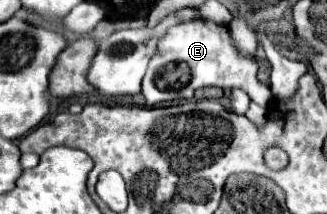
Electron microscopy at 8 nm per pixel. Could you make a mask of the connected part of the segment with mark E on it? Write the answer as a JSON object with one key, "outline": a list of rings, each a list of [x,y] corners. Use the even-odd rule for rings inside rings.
{"outline":[[[193,19],[185,25],[169,29],[169,33],[161,39],[161,45],[157,47],[157,53],[153,55],[143,79],[141,93],[145,95],[147,105],[157,105],[165,101],[191,99],[193,93],[203,87],[221,87],[225,91],[244,89],[257,104],[267,107],[273,96],[270,87],[258,81],[257,69],[257,59],[237,51],[233,45],[229,25]]]}

